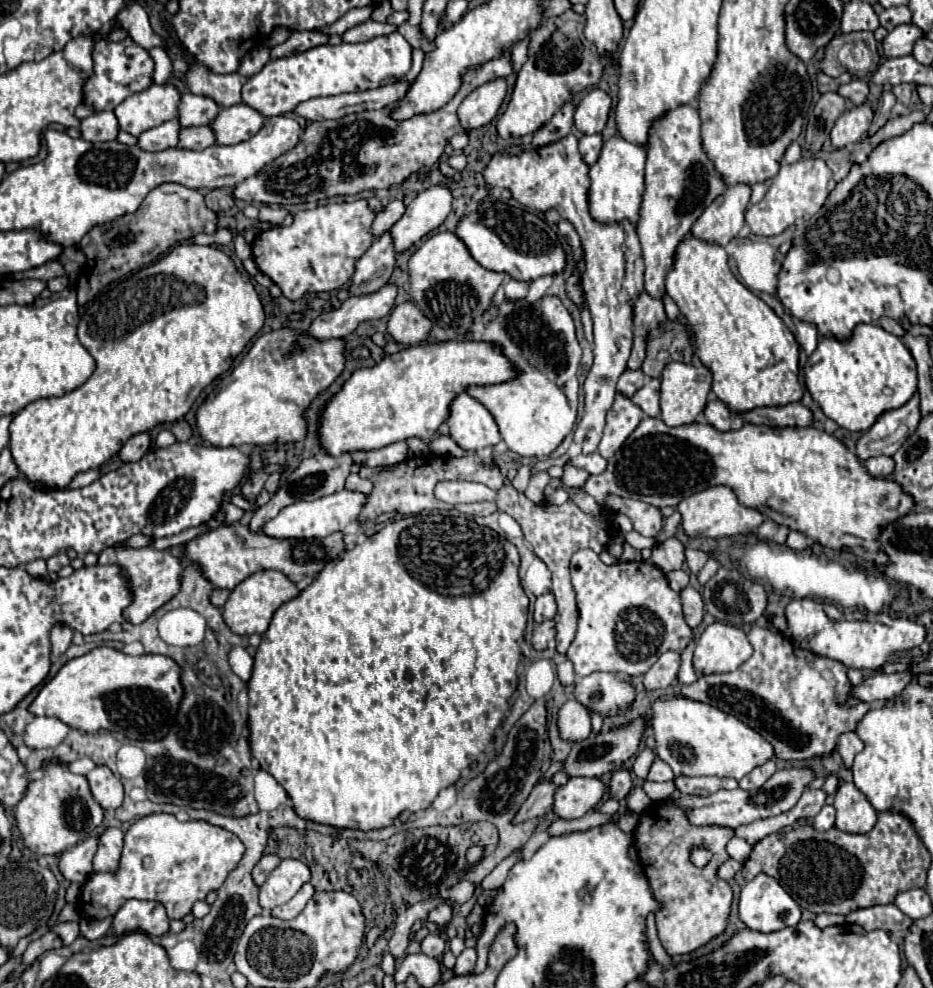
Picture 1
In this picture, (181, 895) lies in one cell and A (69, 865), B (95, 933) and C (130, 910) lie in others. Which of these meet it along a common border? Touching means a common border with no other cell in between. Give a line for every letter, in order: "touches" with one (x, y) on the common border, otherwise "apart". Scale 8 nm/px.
A: touches (87, 877)
B: touches (96, 919)
C: touches (145, 900)

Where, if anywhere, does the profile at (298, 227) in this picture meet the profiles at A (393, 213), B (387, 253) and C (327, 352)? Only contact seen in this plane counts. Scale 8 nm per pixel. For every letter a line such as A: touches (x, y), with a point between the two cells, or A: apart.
A: touches (371, 227)
B: touches (357, 259)
C: apart

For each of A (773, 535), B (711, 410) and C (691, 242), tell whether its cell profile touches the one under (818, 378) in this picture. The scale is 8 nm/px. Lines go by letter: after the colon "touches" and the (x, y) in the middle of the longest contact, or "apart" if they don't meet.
A: apart
B: apart
C: touches (801, 378)

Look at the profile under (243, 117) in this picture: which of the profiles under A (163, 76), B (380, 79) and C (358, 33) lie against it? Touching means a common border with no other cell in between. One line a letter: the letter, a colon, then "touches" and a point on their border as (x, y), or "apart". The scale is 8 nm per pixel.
A: apart
B: touches (254, 109)
C: apart

